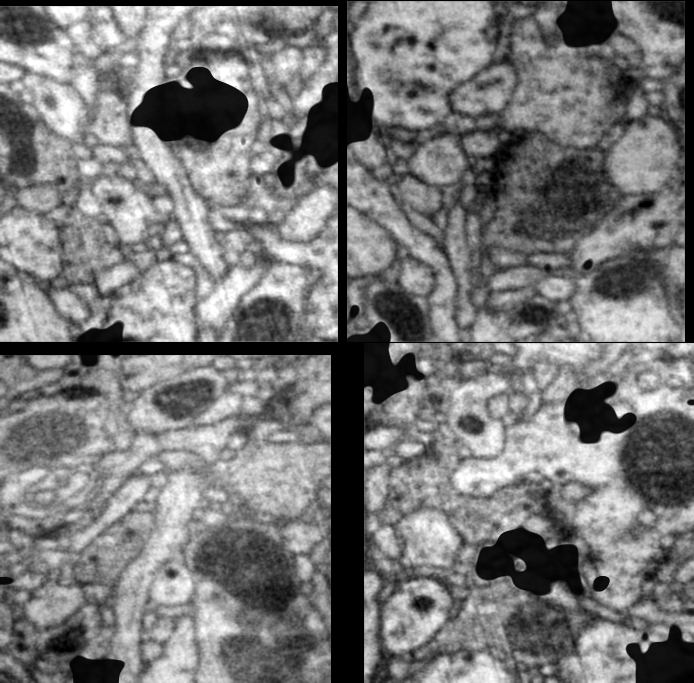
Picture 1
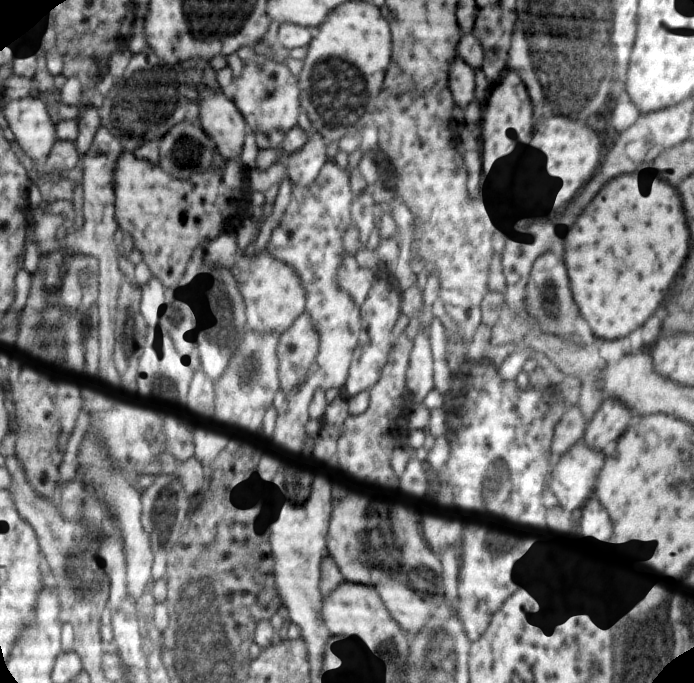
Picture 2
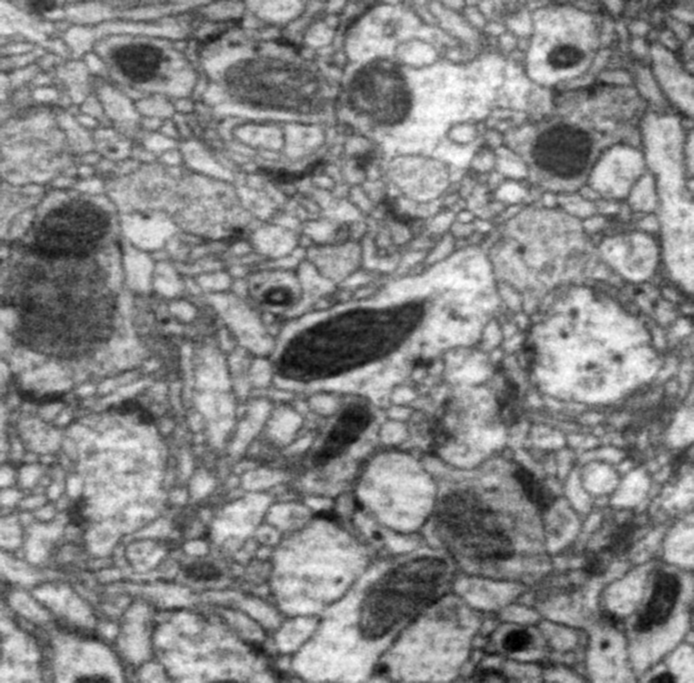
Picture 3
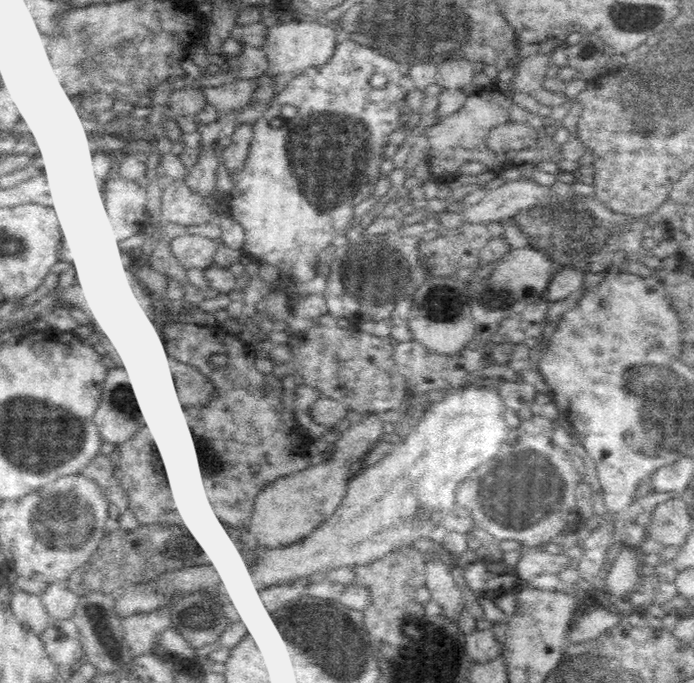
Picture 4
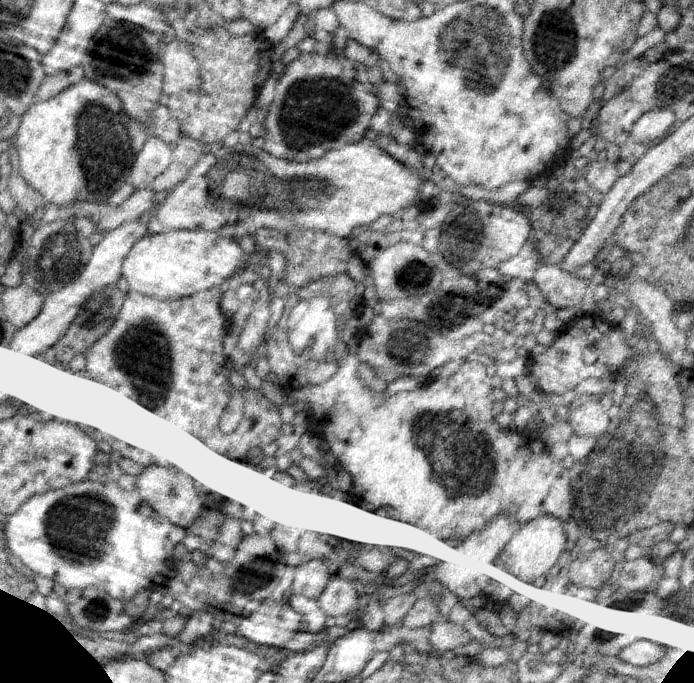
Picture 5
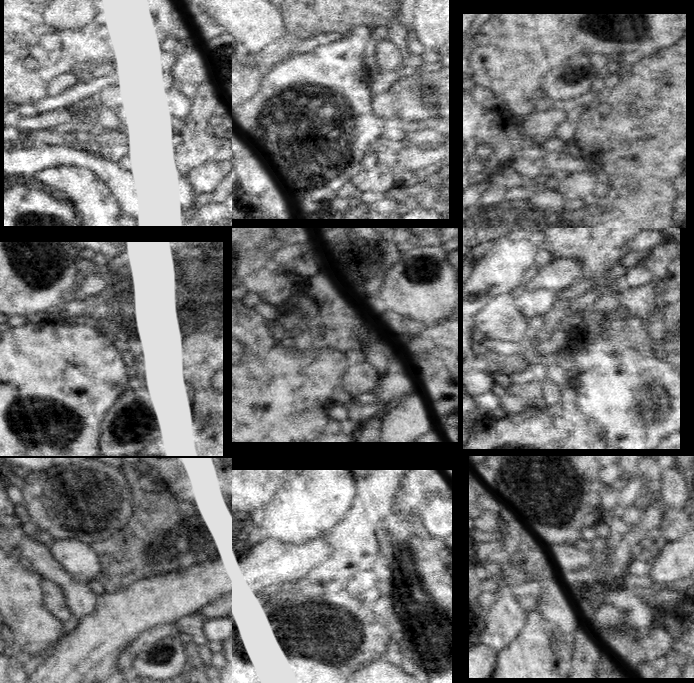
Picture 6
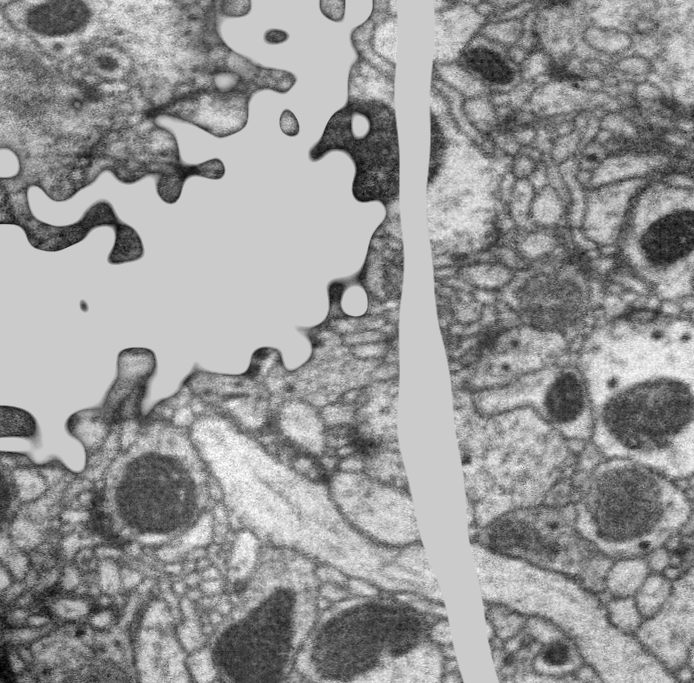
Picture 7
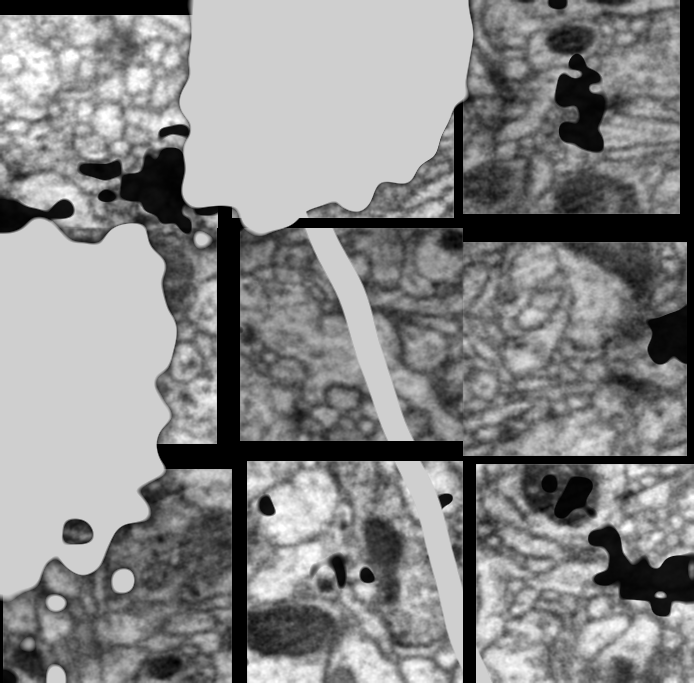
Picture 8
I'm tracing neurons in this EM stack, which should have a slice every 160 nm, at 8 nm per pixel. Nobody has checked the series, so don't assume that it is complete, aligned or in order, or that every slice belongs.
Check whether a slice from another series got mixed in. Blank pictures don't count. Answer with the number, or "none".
2

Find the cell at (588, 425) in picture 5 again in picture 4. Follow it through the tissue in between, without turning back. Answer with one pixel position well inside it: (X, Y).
(453, 74)

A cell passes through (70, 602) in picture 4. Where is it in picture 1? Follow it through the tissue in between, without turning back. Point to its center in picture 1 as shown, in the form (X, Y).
(425, 199)

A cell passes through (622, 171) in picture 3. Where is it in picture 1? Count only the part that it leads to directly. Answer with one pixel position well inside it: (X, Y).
(429, 541)

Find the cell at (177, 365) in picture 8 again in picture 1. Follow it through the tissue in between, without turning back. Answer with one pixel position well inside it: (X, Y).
(673, 16)

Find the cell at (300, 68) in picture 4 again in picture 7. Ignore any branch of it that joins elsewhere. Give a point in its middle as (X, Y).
(440, 37)

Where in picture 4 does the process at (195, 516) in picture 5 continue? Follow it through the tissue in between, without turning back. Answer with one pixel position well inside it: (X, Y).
(128, 402)

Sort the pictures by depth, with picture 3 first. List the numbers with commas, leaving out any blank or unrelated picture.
3, 1, 8, 6, 7, 4, 5

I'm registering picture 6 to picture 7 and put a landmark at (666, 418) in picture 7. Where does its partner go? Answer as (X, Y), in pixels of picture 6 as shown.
(23, 435)

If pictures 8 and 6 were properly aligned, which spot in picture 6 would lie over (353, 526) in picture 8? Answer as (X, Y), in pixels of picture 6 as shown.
(368, 518)

